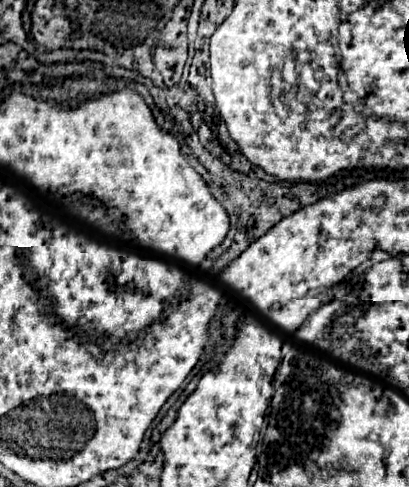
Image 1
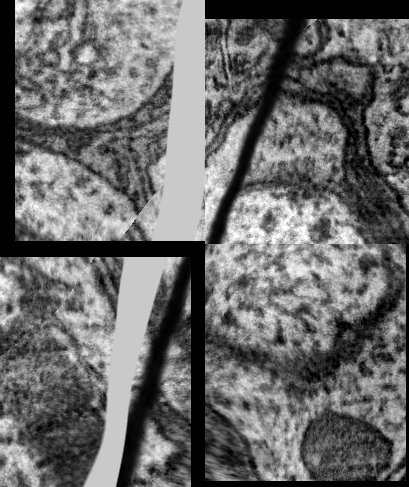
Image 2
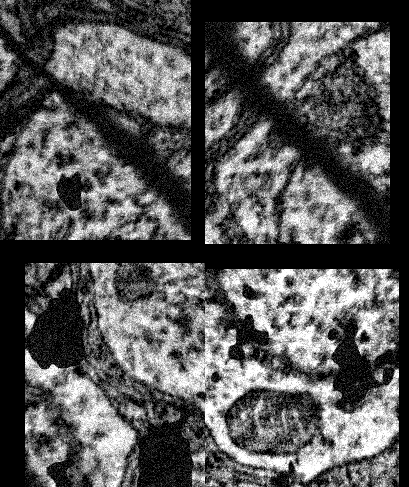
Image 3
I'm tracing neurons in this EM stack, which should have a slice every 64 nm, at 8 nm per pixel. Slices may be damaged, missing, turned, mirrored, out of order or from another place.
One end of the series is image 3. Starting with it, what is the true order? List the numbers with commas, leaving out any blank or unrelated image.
3, 2, 1

